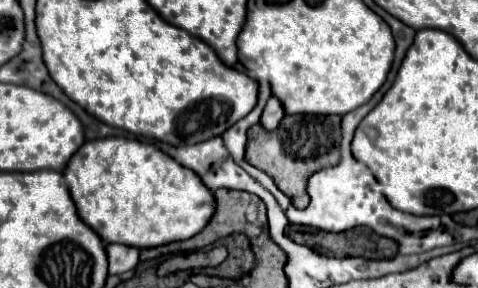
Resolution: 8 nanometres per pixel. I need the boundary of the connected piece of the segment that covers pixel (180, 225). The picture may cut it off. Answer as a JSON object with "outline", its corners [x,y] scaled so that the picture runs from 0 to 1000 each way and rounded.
{"outline":[[[222,479],[176,493],[176,514],[151,542],[151,569],[134,583],[134,625],[142,639],[146,681],[159,708],[163,750],[205,806],[205,819],[226,847],[259,847],[280,861],[318,861],[351,840],[372,840],[414,813],[448,743],[448,681],[418,632],[418,618],[377,576],[368,556],[335,528],[318,500],[297,500],[272,479]]]}

